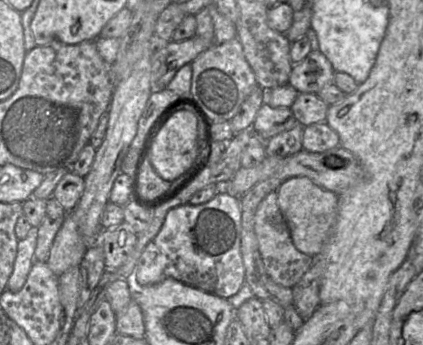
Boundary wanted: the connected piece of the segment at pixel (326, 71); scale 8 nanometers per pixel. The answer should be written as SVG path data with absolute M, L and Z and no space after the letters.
M311 50L301 62L292 66L288 83L298 93L318 94L323 87L334 83L334 73L330 61L320 50Z

